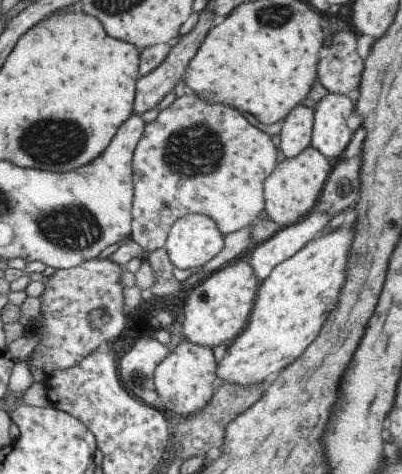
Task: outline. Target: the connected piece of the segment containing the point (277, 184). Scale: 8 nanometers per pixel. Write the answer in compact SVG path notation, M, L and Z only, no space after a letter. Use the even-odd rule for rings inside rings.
M308 146L306 150L302 150L294 158L286 158L286 160L278 162L274 172L264 180L264 212L266 212L266 218L280 224L280 228L286 228L290 224L298 224L314 208L332 168L334 168L334 162L330 162L326 156L322 156L312 146Z

